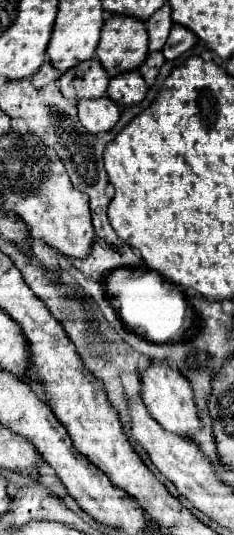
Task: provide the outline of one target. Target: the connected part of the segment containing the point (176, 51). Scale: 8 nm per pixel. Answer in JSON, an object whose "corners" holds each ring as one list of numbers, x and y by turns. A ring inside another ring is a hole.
{"corners":[[174,24,170,30,170,36,168,36,168,42,162,48,162,54,166,60,174,60,174,58,182,56,186,50,190,50,196,44,196,40,198,38,196,38,196,34,192,34,192,30,188,30,180,24]]}

